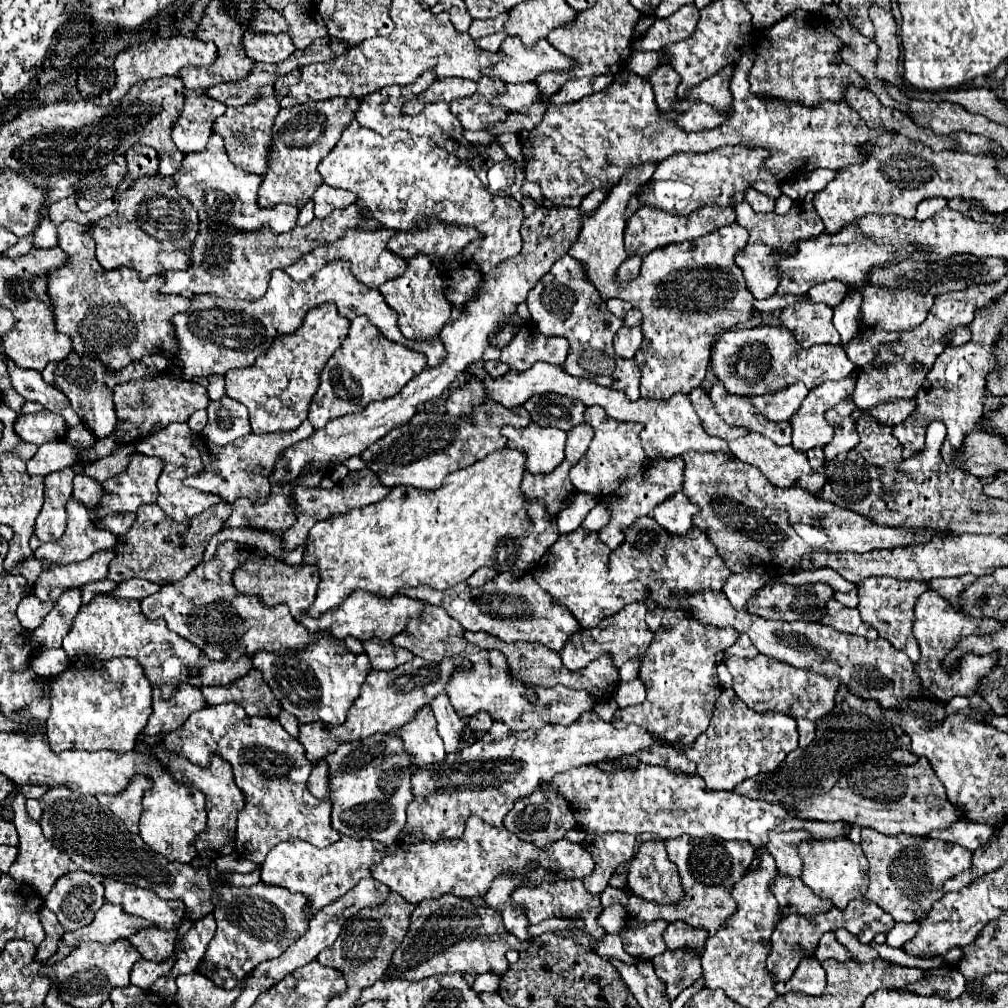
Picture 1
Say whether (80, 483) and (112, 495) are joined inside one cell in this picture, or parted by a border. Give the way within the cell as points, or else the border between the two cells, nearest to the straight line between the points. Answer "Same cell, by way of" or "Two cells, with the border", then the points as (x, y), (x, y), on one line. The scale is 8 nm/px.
Two cells, with the border (98, 520), (97, 510), (95, 509), (95, 507), (97, 506), (98, 500), (102, 497), (102, 484)

